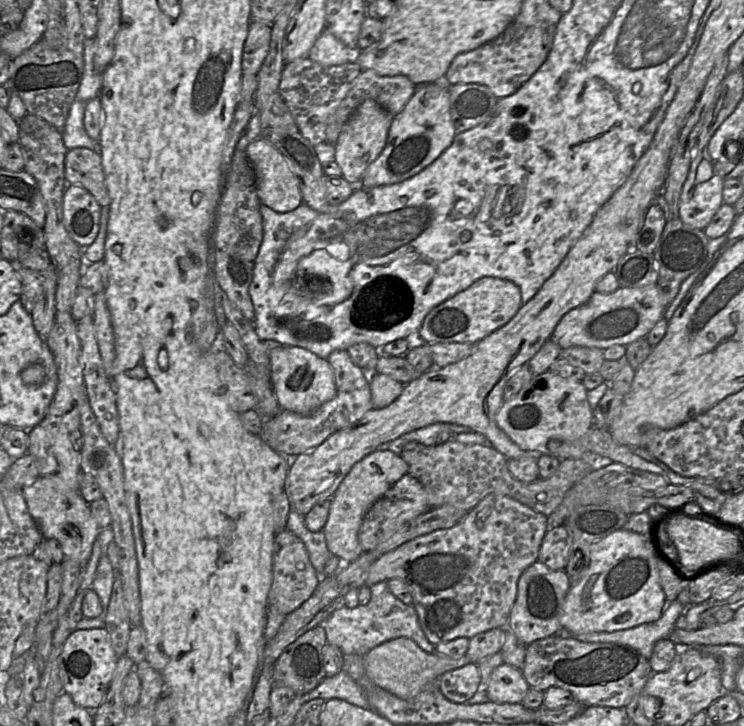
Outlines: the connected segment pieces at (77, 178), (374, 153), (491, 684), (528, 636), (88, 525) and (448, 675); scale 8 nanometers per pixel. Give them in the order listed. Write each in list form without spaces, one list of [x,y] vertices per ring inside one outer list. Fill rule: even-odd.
[[[83,147],[68,150],[65,179],[67,185],[79,185],[89,191],[101,207],[109,207],[110,197],[98,150]]]
[[[366,99],[343,126],[335,143],[335,162],[342,170],[342,177],[352,185],[359,185],[369,165],[384,149],[393,117],[376,101]]]
[[[506,663],[491,672],[485,686],[485,692],[491,702],[508,704],[521,703],[529,689],[522,672]]]
[[[535,561],[523,571],[518,580],[517,595],[506,628],[525,645],[554,635],[562,629],[562,607],[570,586],[571,580],[564,570],[551,570],[542,562]]]
[[[39,476],[33,484],[24,487],[22,494],[43,539],[58,540],[65,558],[77,562],[81,568],[84,568],[90,559],[93,543],[101,529],[91,514],[89,503],[79,492],[71,490],[61,481],[53,481],[44,476]]]
[[[471,662],[443,673],[438,683],[441,693],[454,703],[467,703],[482,688],[478,664]]]

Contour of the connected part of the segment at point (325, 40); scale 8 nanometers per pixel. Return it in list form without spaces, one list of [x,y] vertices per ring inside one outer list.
[[[324,30],[309,51],[308,58],[324,66],[338,66],[354,61],[358,51],[346,47],[333,34]]]

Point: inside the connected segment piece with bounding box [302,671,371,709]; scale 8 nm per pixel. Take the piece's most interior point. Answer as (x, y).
(341, 686)

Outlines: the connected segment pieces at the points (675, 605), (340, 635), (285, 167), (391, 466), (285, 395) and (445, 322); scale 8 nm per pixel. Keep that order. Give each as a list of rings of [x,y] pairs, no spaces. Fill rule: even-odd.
[[[675,599],[668,602],[661,617],[654,622],[644,623],[633,628],[613,632],[573,634],[573,639],[588,643],[628,645],[649,659],[656,642],[661,639],[668,639],[669,635],[676,627],[675,622],[677,618],[685,612],[686,608],[685,605]]]
[[[387,581],[373,584],[369,588],[371,599],[366,605],[358,605],[355,608],[339,607],[323,622],[327,643],[337,646],[344,655],[364,656],[384,642],[406,637],[414,640],[425,652],[435,653],[435,647],[422,631],[417,612],[412,605],[407,605],[395,597],[389,590]],[[396,619],[401,621],[401,626],[397,629],[390,629],[389,622]]]
[[[257,138],[246,148],[246,156],[252,165],[260,202],[279,213],[296,209],[303,203],[299,181],[284,156],[267,140]]]
[[[379,449],[358,461],[331,498],[328,519],[323,528],[327,547],[343,563],[355,561],[363,553],[358,532],[369,508],[408,472],[408,465],[400,455]]]
[[[281,345],[269,352],[271,381],[279,406],[298,414],[310,414],[337,394],[333,370],[327,359],[309,350]]]
[[[482,277],[467,289],[431,309],[413,338],[425,344],[477,344],[481,339],[508,323],[521,306],[521,291],[515,283],[496,277]]]

